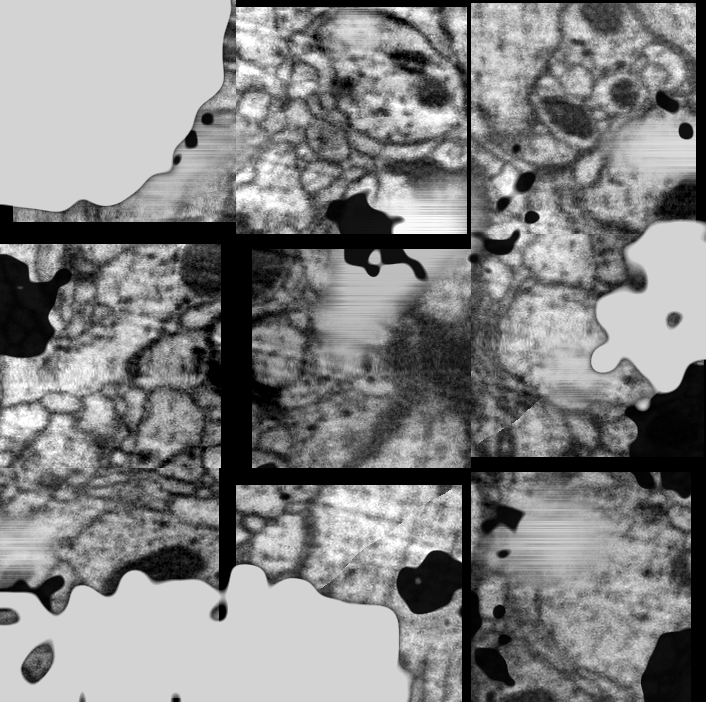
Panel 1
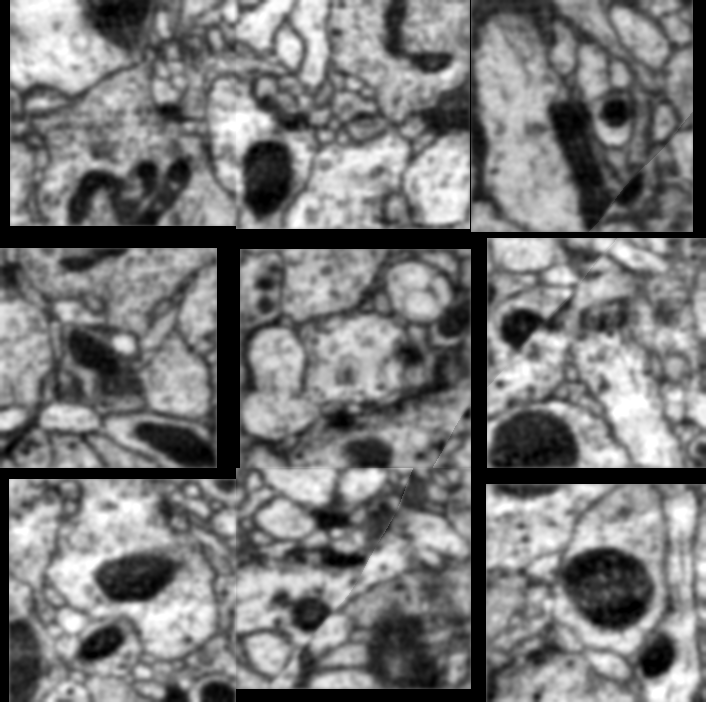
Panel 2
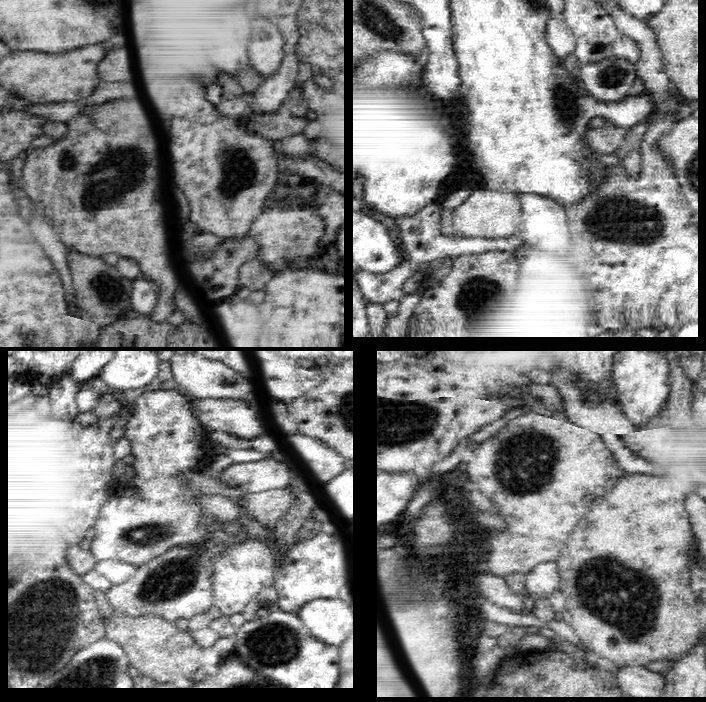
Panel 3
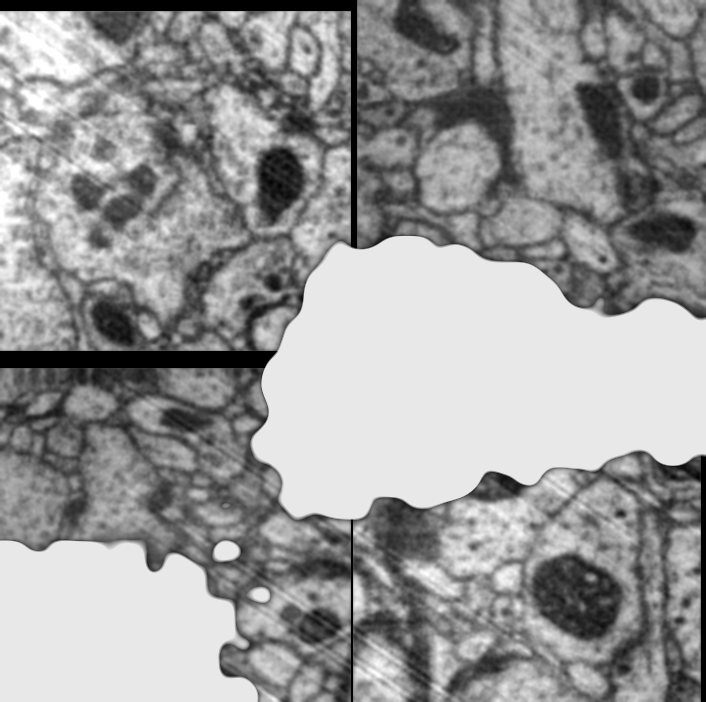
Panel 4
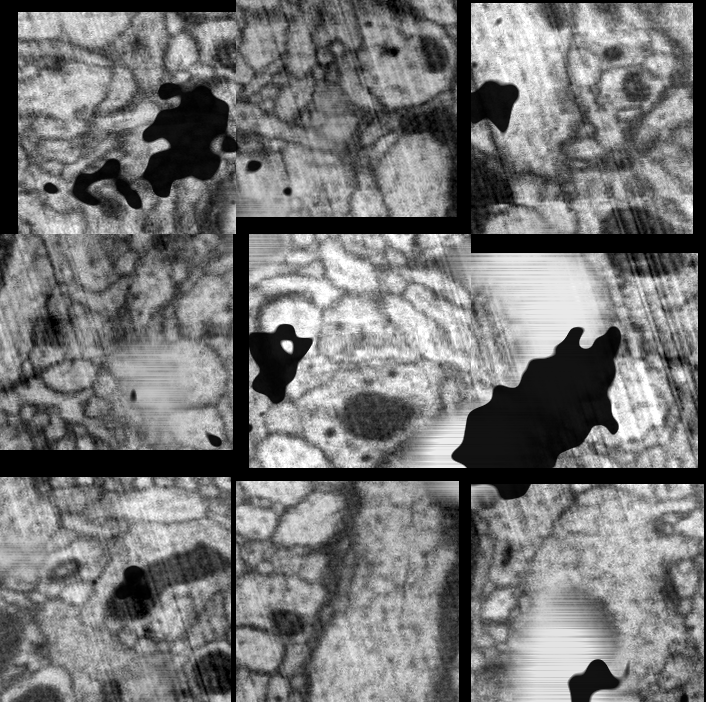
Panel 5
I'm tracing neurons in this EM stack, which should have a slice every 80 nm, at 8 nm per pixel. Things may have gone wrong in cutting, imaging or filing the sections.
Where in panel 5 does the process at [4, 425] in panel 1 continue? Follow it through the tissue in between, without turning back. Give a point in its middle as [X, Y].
[70, 376]

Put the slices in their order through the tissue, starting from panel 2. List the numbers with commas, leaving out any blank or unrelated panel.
2, 4, 3, 5, 1

